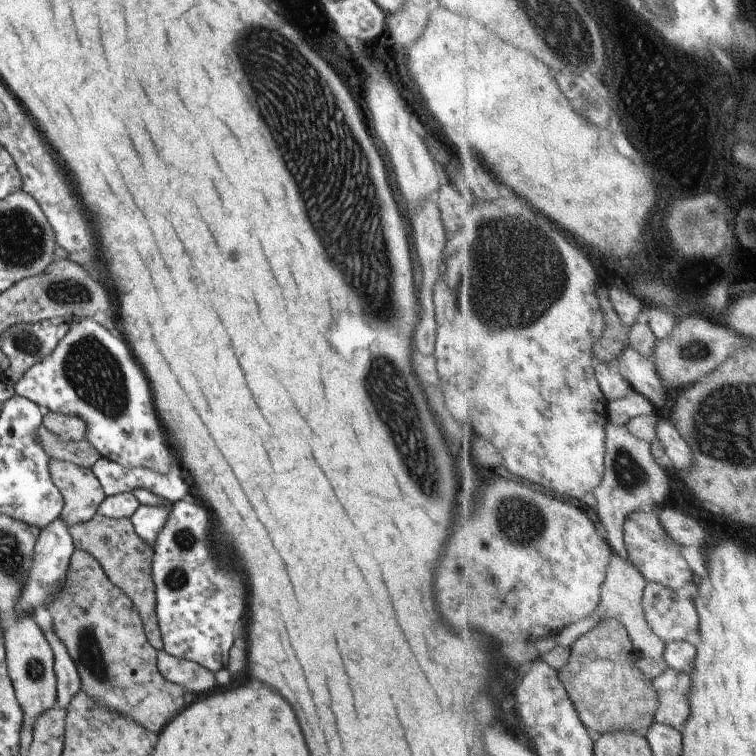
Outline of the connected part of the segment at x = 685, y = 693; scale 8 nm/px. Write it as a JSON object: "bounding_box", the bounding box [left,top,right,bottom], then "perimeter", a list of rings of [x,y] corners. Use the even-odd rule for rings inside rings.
{"bounding_box":[654,668,691,732],"perimeter":[[[667,668],[662,677],[654,679],[654,685],[660,698],[656,722],[683,732],[691,714],[691,676]]]}

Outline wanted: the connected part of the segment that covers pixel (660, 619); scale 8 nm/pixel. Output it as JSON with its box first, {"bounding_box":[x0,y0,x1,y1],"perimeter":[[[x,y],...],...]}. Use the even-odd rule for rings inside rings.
{"bounding_box":[643,581,700,645],"perimeter":[[[651,581],[645,587],[643,606],[646,619],[667,645],[699,634],[700,616],[693,599],[682,599],[676,590]]]}

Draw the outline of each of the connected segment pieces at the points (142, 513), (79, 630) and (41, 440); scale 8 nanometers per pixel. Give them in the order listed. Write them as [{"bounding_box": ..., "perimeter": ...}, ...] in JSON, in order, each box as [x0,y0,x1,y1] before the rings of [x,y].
[{"bounding_box":[129,504,168,550],"perimeter":[[[139,504],[135,512],[133,512],[129,518],[135,534],[142,541],[145,541],[151,550],[156,541],[157,533],[160,532],[164,525],[168,512],[168,508],[165,506]]]},{"bounding_box":[44,549,184,733],"perimeter":[[[77,549],[73,551],[67,574],[64,576],[64,589],[60,590],[60,598],[53,597],[44,608],[51,615],[54,633],[76,666],[80,690],[98,705],[129,717],[147,732],[157,733],[183,708],[184,689],[165,680],[157,670],[156,650],[148,643],[141,619],[129,597],[111,584],[99,563],[90,554]]]},{"bounding_box":[35,424,100,468],"perimeter":[[[39,424],[35,435],[38,437],[37,444],[49,459],[67,461],[79,467],[90,468],[100,458],[97,450],[85,439],[79,442],[57,440],[57,436],[43,428],[42,424]]]}]

